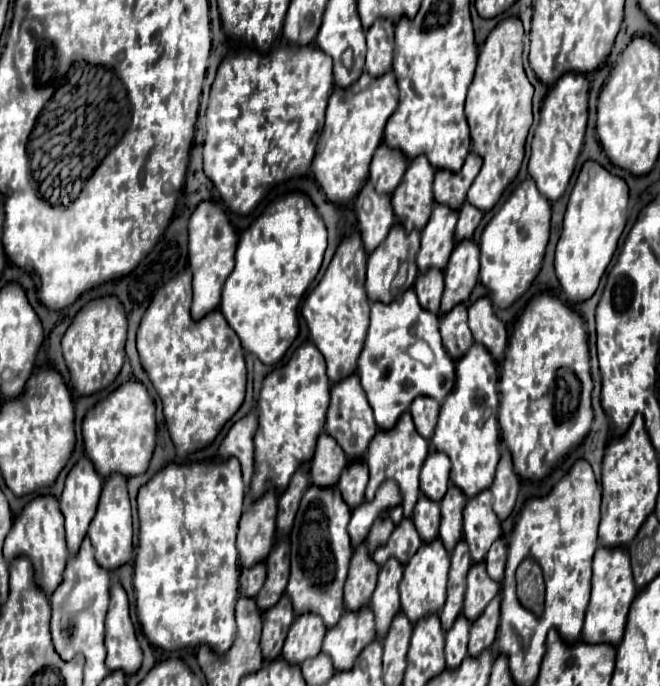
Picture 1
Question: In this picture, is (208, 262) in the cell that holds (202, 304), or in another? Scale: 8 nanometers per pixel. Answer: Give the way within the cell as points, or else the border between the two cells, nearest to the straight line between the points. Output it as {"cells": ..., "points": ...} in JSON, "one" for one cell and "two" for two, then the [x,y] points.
{"cells":"one","points":[[204,283]]}

